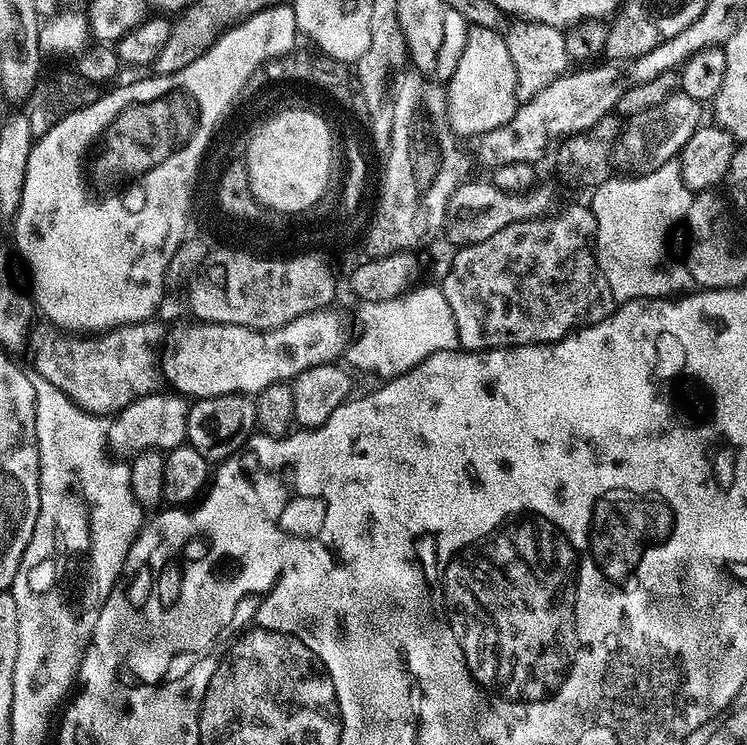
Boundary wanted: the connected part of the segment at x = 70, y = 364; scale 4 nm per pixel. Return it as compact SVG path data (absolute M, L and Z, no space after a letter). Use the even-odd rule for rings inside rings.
M51 322L33 323L26 337L26 352L32 355L31 371L46 378L50 386L58 386L82 410L116 414L134 397L151 393L154 388L152 352L144 345L151 342L152 336L144 330L128 326L123 331L105 330L99 335L77 334Z

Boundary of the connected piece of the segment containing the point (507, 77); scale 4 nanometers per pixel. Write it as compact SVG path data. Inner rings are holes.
M473 27L468 33L466 50L462 50L462 58L458 58L458 66L454 74L446 81L446 91L448 93L448 120L457 137L480 138L485 132L510 122L510 118L514 118L516 113L518 101L516 99L516 67L510 58L507 39L494 30Z

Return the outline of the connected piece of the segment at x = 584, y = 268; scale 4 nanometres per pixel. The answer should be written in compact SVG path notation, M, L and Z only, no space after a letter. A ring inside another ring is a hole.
M587 203L572 204L569 208L562 209L557 216L552 215L545 214L539 218L514 222L503 230L498 230L498 234L490 234L490 238L485 238L482 242L466 244L453 251L456 253L452 256L452 265L449 266L448 273L444 276L442 287L446 294L446 302L450 302L450 310L454 314L456 339L461 349L470 352L487 352L490 348L521 348L527 344L553 344L555 340L561 340L568 333L576 331L577 328L588 328L592 324L602 322L613 312L614 301L610 282L606 282L606 274L602 274L596 257L594 243L596 219L591 207Z

